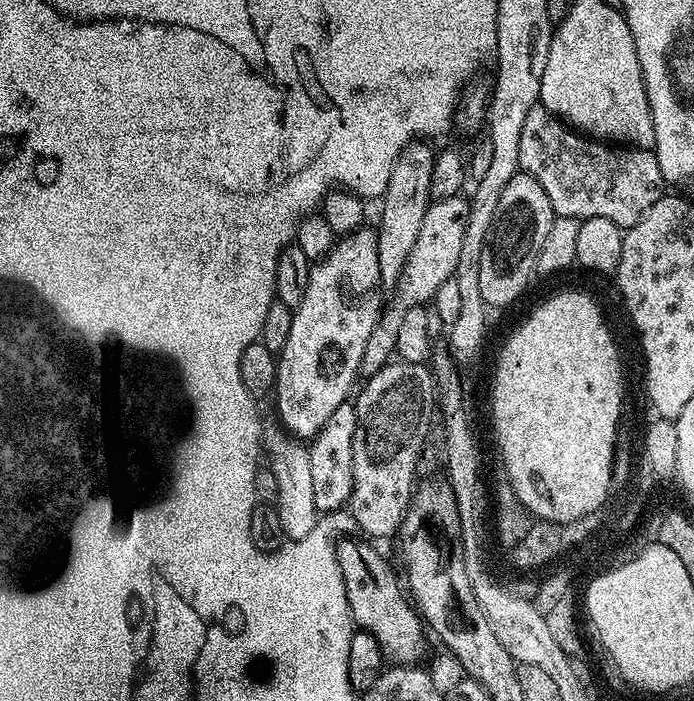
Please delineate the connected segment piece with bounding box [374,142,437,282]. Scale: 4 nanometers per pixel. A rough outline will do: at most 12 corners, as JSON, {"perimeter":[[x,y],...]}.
{"perimeter":[[401,150],[382,197],[380,279],[399,277],[430,203],[437,153]]}

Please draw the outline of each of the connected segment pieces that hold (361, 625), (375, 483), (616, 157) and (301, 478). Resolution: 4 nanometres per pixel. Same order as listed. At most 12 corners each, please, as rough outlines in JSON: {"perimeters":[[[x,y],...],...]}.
{"perimeters":[[[364,538],[337,539],[353,625],[416,664],[426,625]],[[427,363],[355,393],[346,508],[397,535],[434,416]],[[542,106],[519,167],[557,217],[634,226],[665,195],[655,151],[593,140]],[[283,427],[263,429],[274,504],[288,540],[318,528],[309,449]]]}

